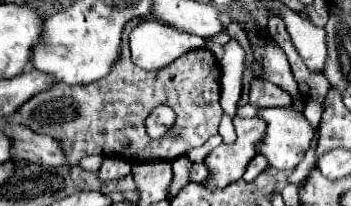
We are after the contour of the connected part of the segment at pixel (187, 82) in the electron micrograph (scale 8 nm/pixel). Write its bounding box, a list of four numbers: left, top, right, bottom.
[18,21,223,165]

